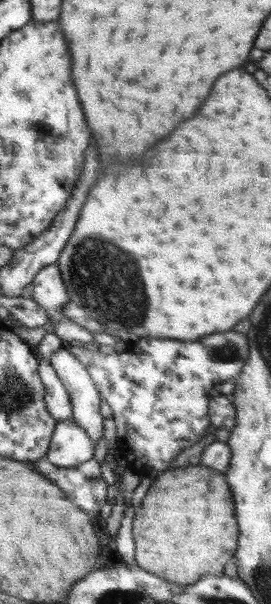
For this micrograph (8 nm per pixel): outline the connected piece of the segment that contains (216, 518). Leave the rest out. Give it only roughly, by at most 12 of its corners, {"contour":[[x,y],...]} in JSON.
{"contour":[[159,473],[133,519],[138,567],[182,586],[238,546],[225,473]]}

